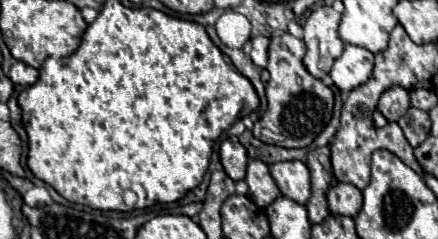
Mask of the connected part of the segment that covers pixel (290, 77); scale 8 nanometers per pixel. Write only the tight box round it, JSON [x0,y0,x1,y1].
[253,32,335,148]

